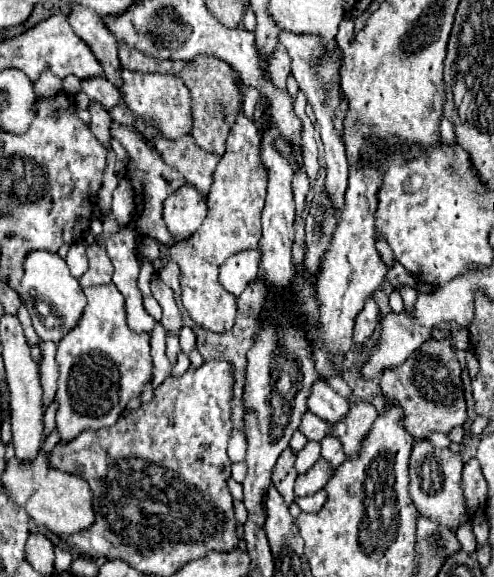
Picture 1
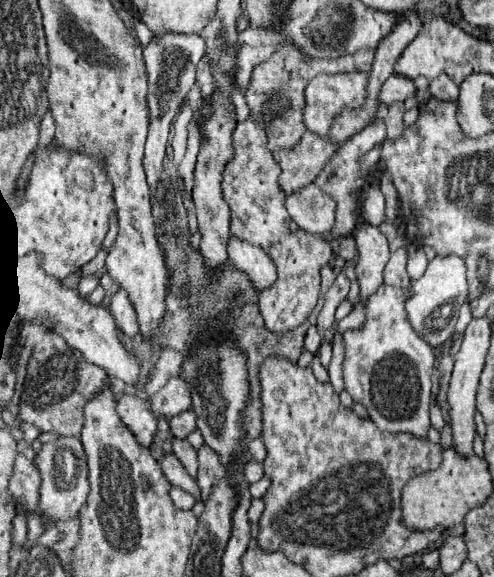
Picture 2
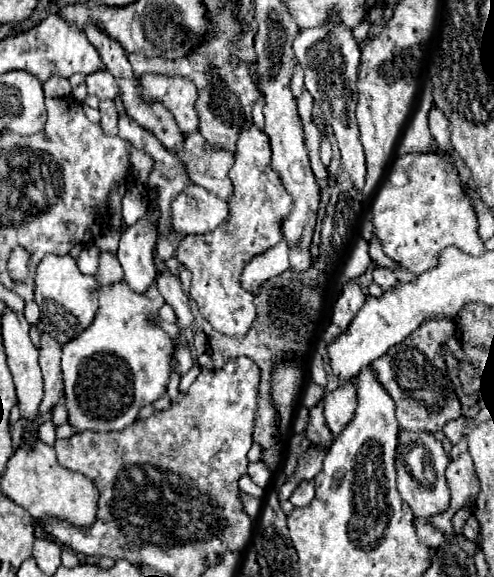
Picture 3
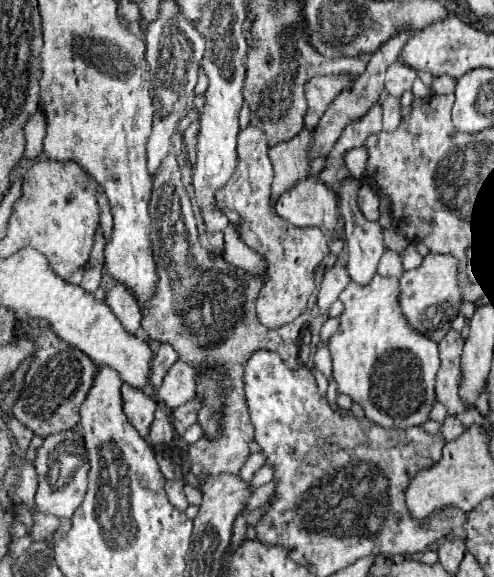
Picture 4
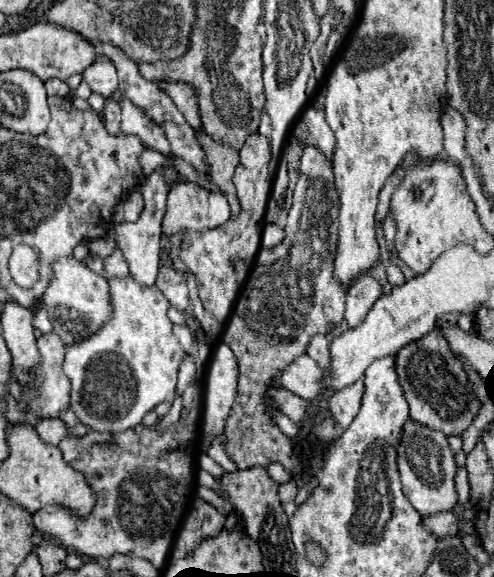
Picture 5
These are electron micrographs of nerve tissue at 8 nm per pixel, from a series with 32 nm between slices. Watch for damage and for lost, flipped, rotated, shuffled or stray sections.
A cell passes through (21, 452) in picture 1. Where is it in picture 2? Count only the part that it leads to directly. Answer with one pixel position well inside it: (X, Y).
(468, 363)

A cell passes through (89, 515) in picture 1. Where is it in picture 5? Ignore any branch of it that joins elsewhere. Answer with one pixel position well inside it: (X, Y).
(36, 477)

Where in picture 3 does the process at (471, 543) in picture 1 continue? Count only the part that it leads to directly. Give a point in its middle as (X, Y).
(463, 516)

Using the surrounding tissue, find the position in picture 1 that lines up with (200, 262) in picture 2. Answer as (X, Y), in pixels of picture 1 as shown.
(291, 269)

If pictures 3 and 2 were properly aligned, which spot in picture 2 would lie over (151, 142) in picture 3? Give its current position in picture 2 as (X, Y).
(353, 140)

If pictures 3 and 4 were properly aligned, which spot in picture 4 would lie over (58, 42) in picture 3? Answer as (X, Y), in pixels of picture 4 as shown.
(442, 40)

